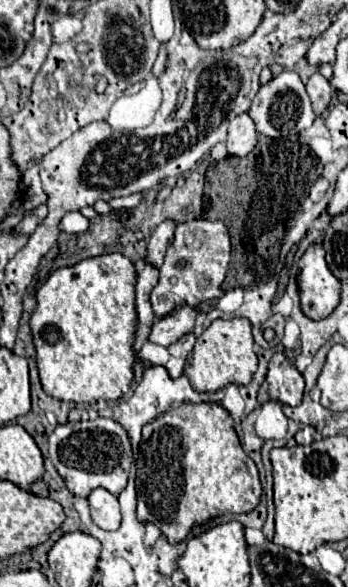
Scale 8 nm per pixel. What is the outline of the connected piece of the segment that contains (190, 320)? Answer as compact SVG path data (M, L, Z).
M181 307L179 311L163 317L161 321L157 321L151 329L149 341L159 343L163 347L173 345L179 337L183 337L185 333L191 333L195 327L195 317L197 317L197 307Z

